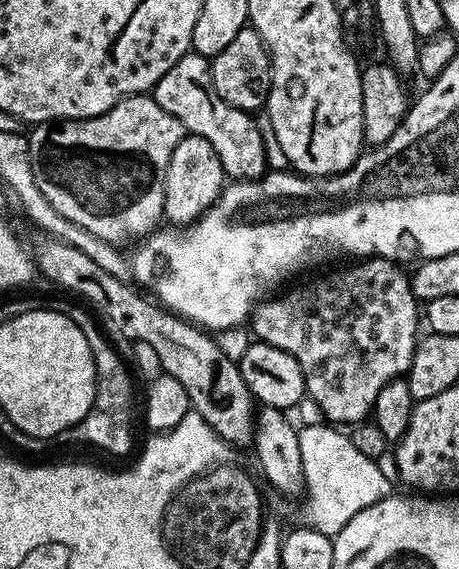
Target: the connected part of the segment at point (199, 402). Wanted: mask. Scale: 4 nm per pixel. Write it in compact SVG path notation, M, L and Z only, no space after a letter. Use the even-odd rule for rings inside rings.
M43 231L30 244L30 256L34 269L52 285L61 285L81 297L79 300L98 318L101 326L109 334L117 333L125 337L125 342L141 341L150 343L158 354L158 359L166 366L166 371L186 387L189 406L219 435L227 445L253 444L256 436L256 415L258 402L253 397L246 379L242 379L239 364L231 361L220 346L219 340L211 332L199 325L184 320L145 295L135 284L102 271L90 255L78 251L70 243L60 241Z

